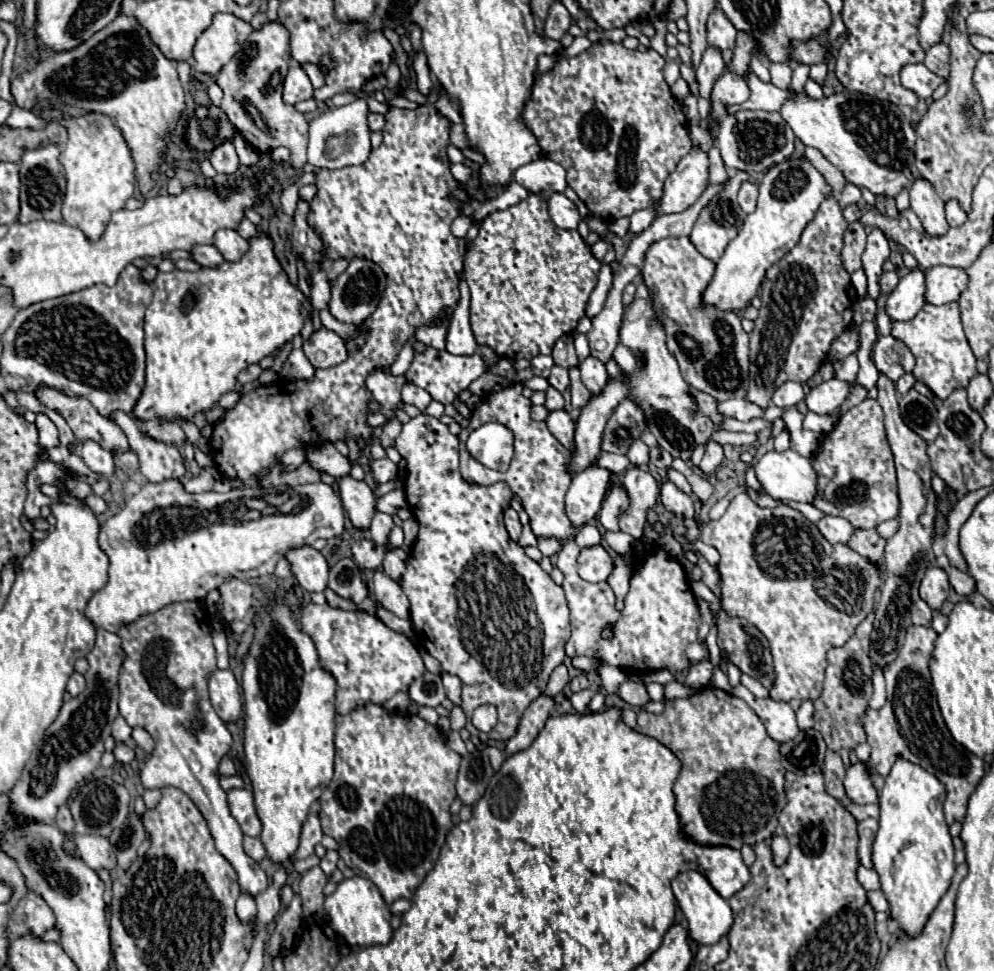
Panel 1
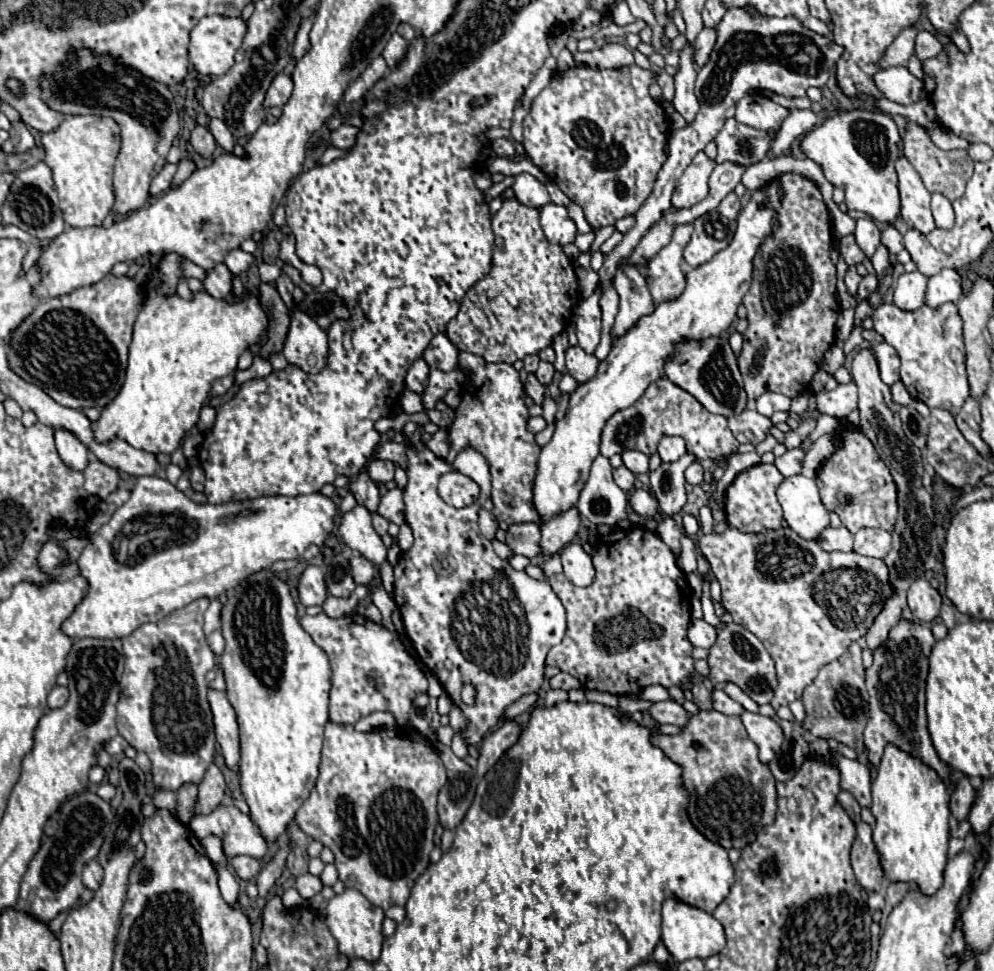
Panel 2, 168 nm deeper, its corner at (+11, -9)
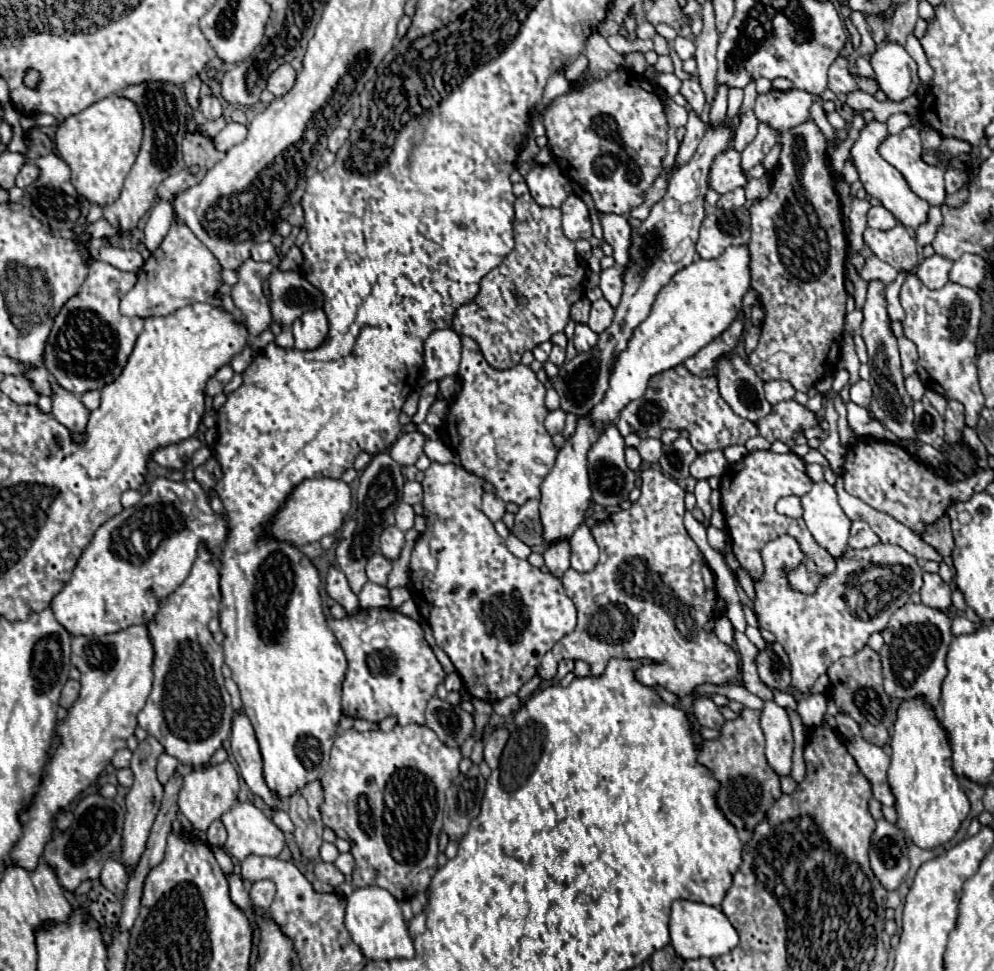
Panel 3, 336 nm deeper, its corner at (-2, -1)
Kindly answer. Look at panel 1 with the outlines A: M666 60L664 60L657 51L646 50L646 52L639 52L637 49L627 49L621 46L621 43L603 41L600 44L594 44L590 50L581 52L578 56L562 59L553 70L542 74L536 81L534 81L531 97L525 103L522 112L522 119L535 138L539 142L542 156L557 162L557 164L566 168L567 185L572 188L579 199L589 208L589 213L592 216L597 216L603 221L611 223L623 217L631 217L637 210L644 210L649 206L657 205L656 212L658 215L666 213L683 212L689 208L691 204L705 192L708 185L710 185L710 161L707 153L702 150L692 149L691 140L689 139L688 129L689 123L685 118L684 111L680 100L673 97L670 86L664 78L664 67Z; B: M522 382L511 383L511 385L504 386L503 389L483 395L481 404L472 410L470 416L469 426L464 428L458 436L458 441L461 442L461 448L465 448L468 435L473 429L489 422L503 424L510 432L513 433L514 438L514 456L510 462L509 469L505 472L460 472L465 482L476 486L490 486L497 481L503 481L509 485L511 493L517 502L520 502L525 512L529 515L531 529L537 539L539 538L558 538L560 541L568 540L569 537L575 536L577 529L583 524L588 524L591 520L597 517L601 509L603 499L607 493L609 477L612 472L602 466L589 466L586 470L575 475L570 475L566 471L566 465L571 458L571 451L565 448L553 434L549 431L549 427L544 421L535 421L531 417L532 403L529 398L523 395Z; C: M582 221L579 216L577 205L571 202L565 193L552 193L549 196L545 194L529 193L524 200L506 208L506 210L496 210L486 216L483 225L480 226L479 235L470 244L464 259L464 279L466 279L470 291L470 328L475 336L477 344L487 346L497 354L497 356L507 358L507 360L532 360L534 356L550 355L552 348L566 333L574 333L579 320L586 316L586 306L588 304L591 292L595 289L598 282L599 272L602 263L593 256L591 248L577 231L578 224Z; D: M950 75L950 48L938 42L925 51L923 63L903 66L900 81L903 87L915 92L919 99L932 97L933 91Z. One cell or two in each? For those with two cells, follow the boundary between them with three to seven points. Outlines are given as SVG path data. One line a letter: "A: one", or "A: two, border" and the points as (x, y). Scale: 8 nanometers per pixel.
A: two, border (692, 150), (676, 164), (664, 180), (662, 195), (658, 199), (657, 204)
B: two, border (572, 475), (564, 495), (564, 513), (568, 521), (576, 529)
C: two, border (547, 196), (547, 211), (552, 222), (557, 227), (566, 230), (576, 229)
D: two, border (921, 63), (924, 63), (945, 81)

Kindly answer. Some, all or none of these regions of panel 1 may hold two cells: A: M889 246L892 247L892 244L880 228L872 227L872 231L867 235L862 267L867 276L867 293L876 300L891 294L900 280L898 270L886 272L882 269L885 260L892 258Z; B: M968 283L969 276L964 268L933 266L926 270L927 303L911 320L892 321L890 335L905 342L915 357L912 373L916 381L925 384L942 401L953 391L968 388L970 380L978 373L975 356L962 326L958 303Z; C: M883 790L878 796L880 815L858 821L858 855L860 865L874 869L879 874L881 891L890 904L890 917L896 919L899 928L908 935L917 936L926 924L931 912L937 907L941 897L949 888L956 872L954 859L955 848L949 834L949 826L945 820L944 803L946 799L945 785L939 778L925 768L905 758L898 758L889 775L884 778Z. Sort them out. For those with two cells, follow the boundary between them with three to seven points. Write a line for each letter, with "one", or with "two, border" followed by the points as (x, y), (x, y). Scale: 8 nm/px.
A: two, border (883, 271), (878, 278), (879, 294), (881, 296)
B: two, border (957, 301), (954, 300), (941, 304), (927, 303)
C: two, border (878, 819), (871, 849), (871, 860), (874, 868)

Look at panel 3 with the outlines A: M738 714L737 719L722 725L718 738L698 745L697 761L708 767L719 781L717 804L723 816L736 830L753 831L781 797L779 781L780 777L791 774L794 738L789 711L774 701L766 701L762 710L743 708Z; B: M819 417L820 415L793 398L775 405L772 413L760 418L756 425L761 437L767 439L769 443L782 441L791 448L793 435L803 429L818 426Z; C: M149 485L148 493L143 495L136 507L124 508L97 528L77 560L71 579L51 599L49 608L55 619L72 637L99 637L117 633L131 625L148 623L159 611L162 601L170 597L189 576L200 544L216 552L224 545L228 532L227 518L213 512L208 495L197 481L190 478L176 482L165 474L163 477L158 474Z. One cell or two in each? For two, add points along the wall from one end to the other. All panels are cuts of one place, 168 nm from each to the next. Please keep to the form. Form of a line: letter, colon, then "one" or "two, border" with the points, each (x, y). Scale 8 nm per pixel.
A: two, border (762, 710), (759, 717), (759, 725), (764, 739), (764, 755), (766, 762), (780, 776)
B: one
C: one

